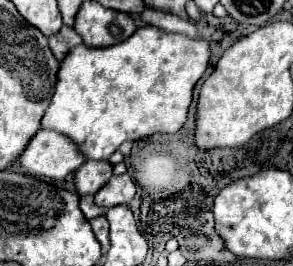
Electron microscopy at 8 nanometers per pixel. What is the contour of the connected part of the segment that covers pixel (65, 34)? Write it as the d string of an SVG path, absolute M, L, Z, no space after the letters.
M62 27L56 35L52 35L48 39L48 43L50 43L50 49L56 55L56 59L62 61L70 53L70 49L74 49L76 45L82 43L82 39L72 27Z

